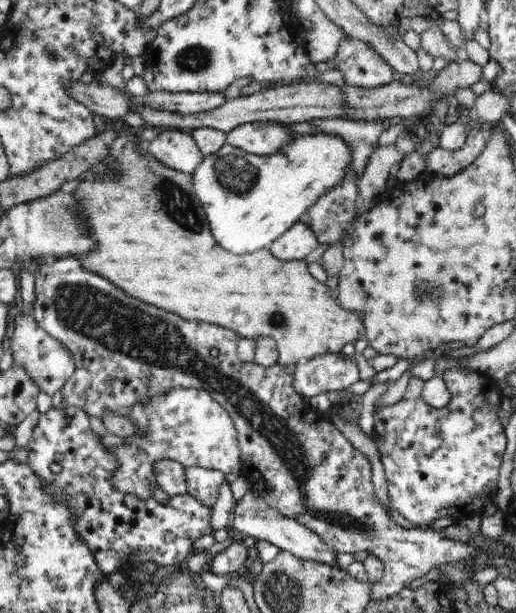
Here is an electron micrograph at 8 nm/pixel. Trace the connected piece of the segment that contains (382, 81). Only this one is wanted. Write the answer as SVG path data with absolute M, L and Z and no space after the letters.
M345 34L342 41L343 43L338 47L335 57L329 60L328 63L335 65L335 68L341 71L346 84L361 88L373 88L388 85L396 79L395 71L384 60L384 57L380 56L380 53L376 52L376 50L372 50L360 38L356 39L351 35Z

